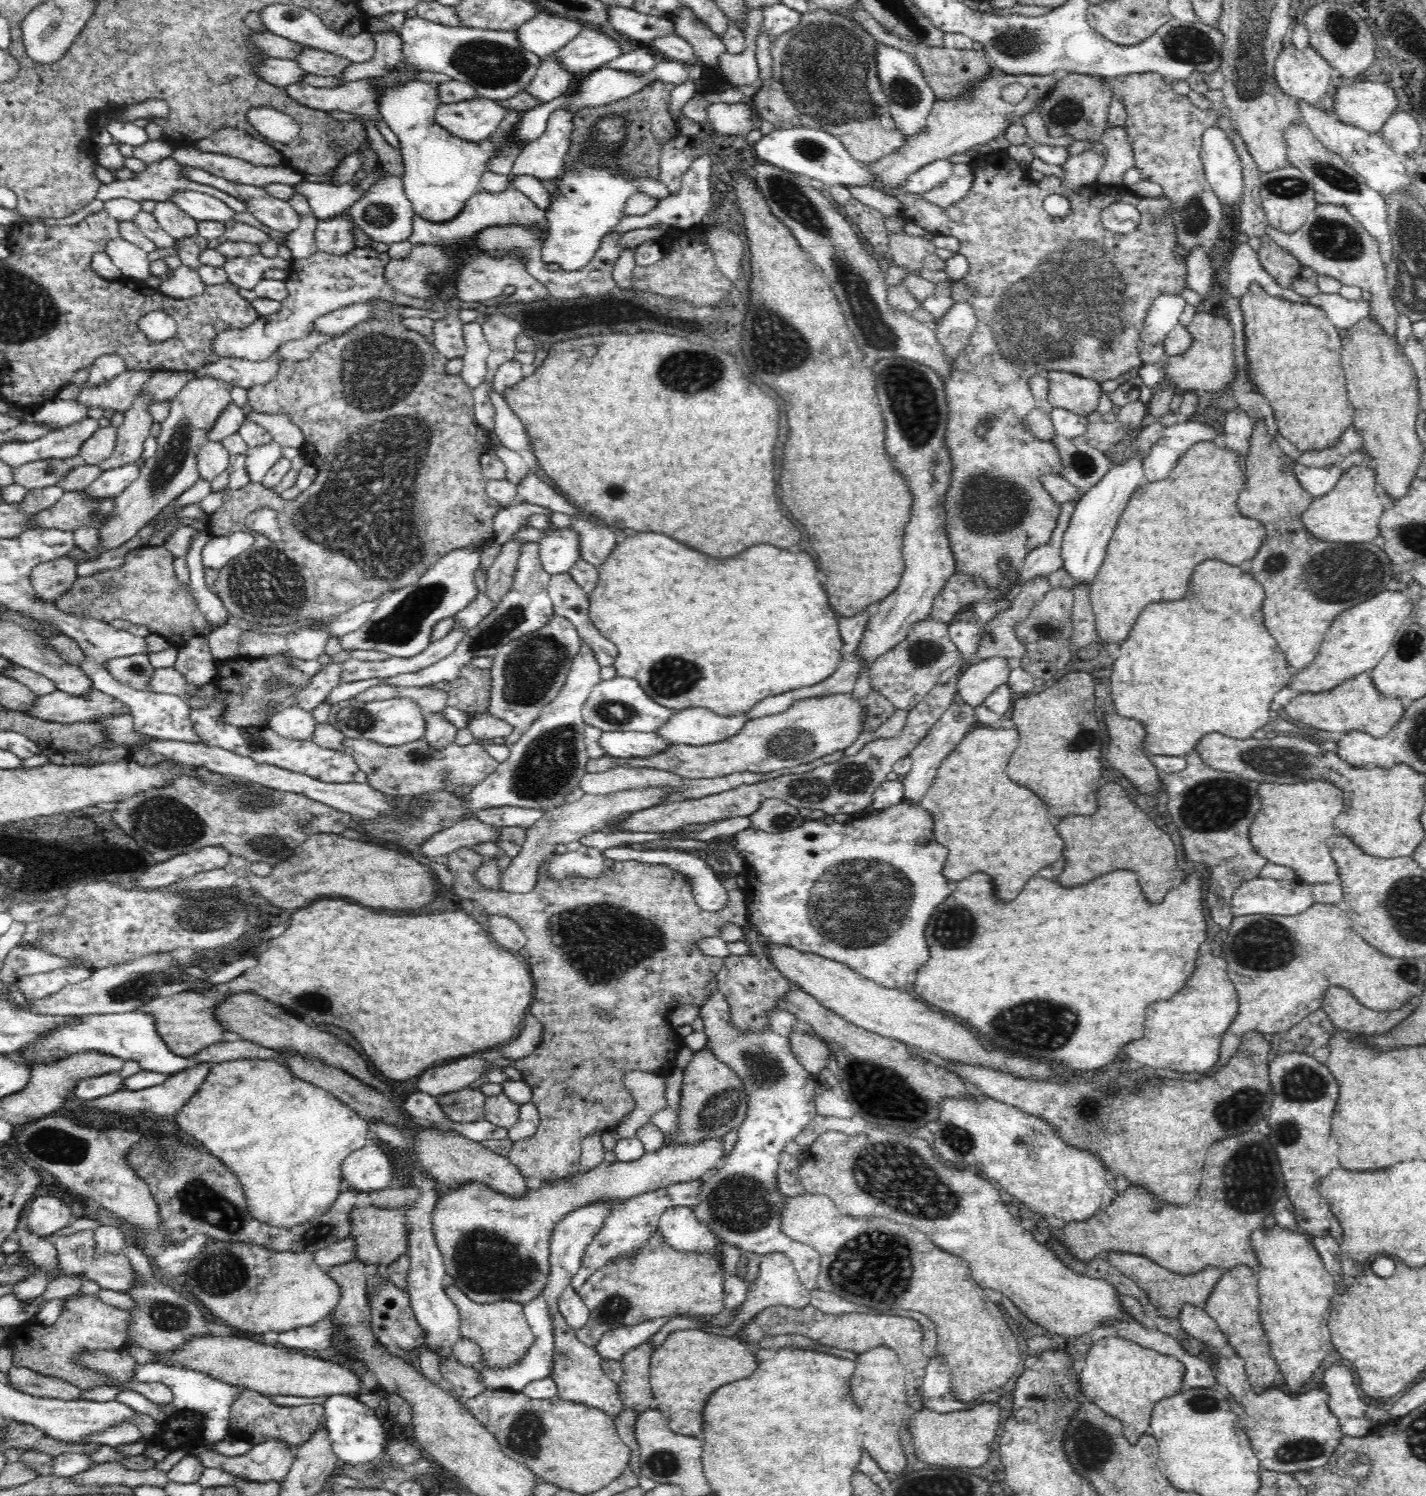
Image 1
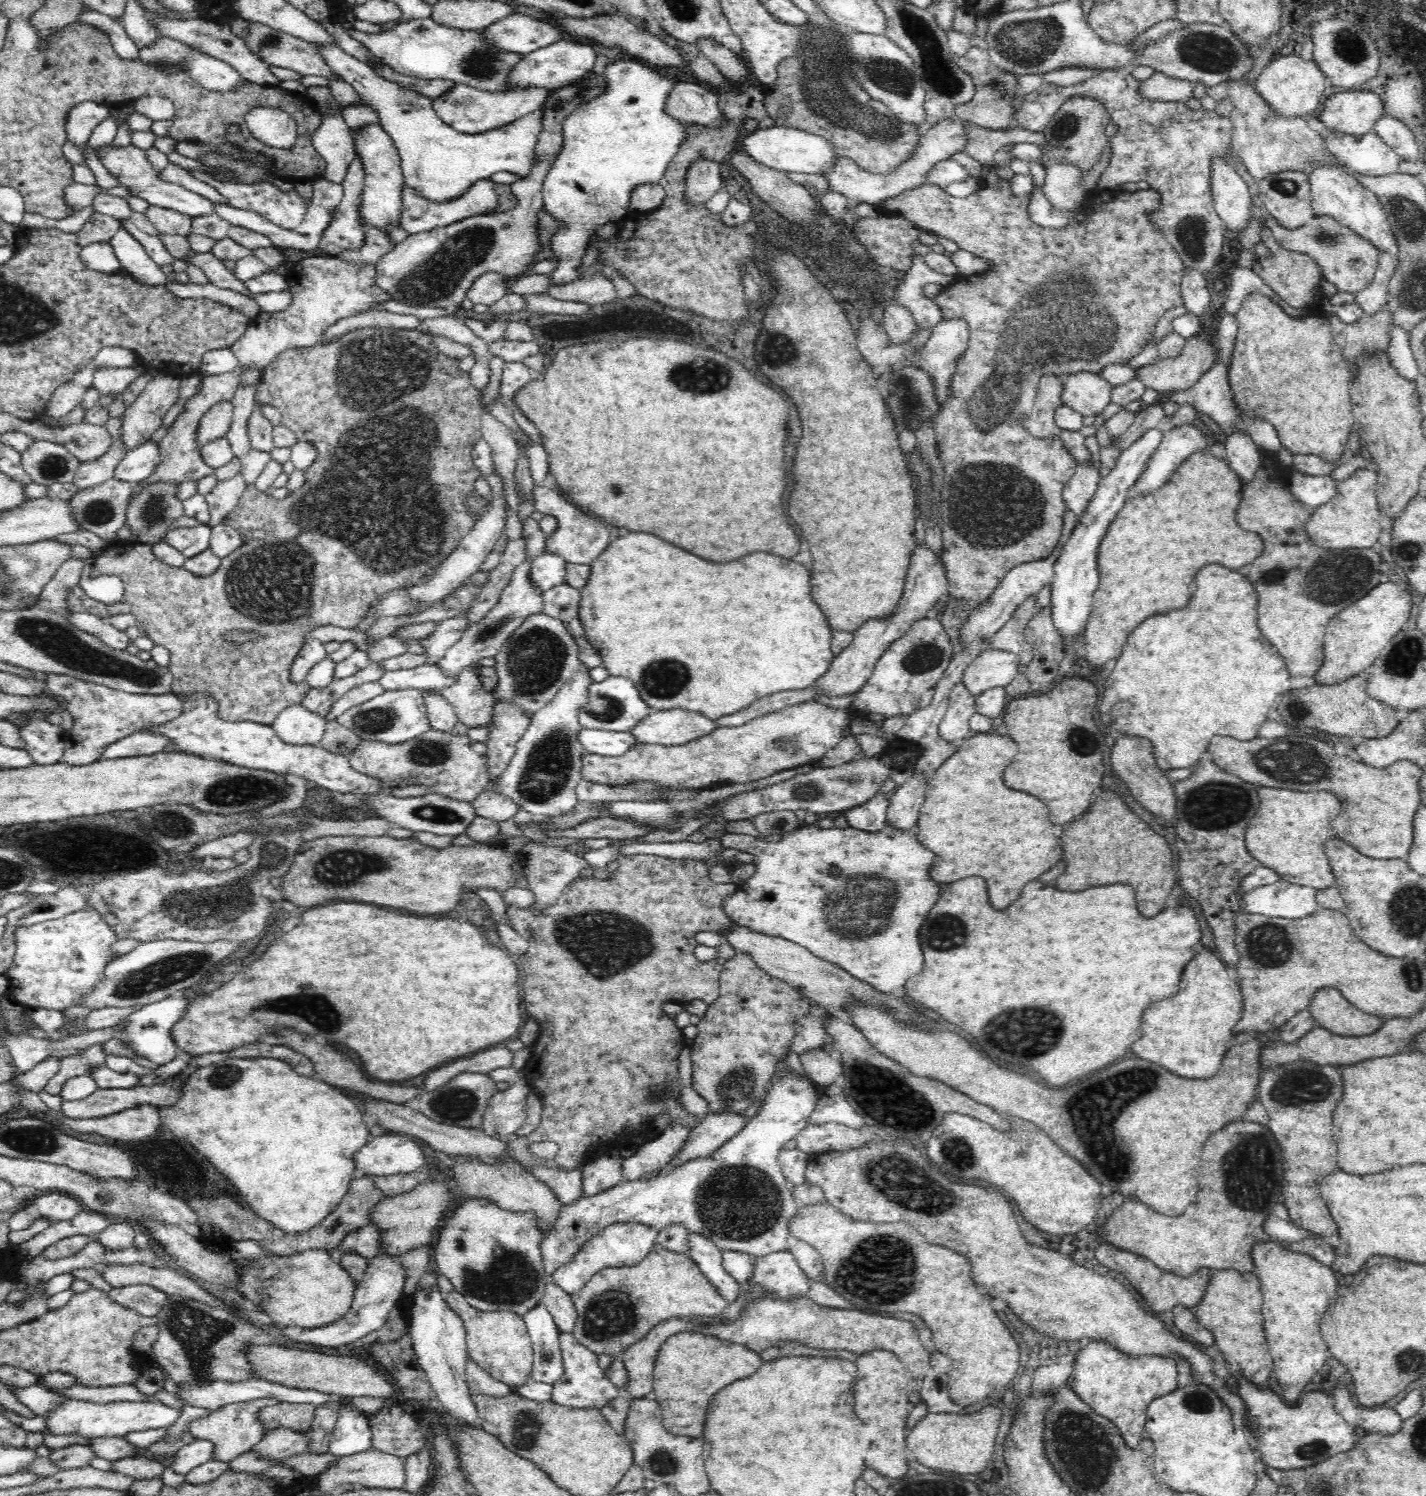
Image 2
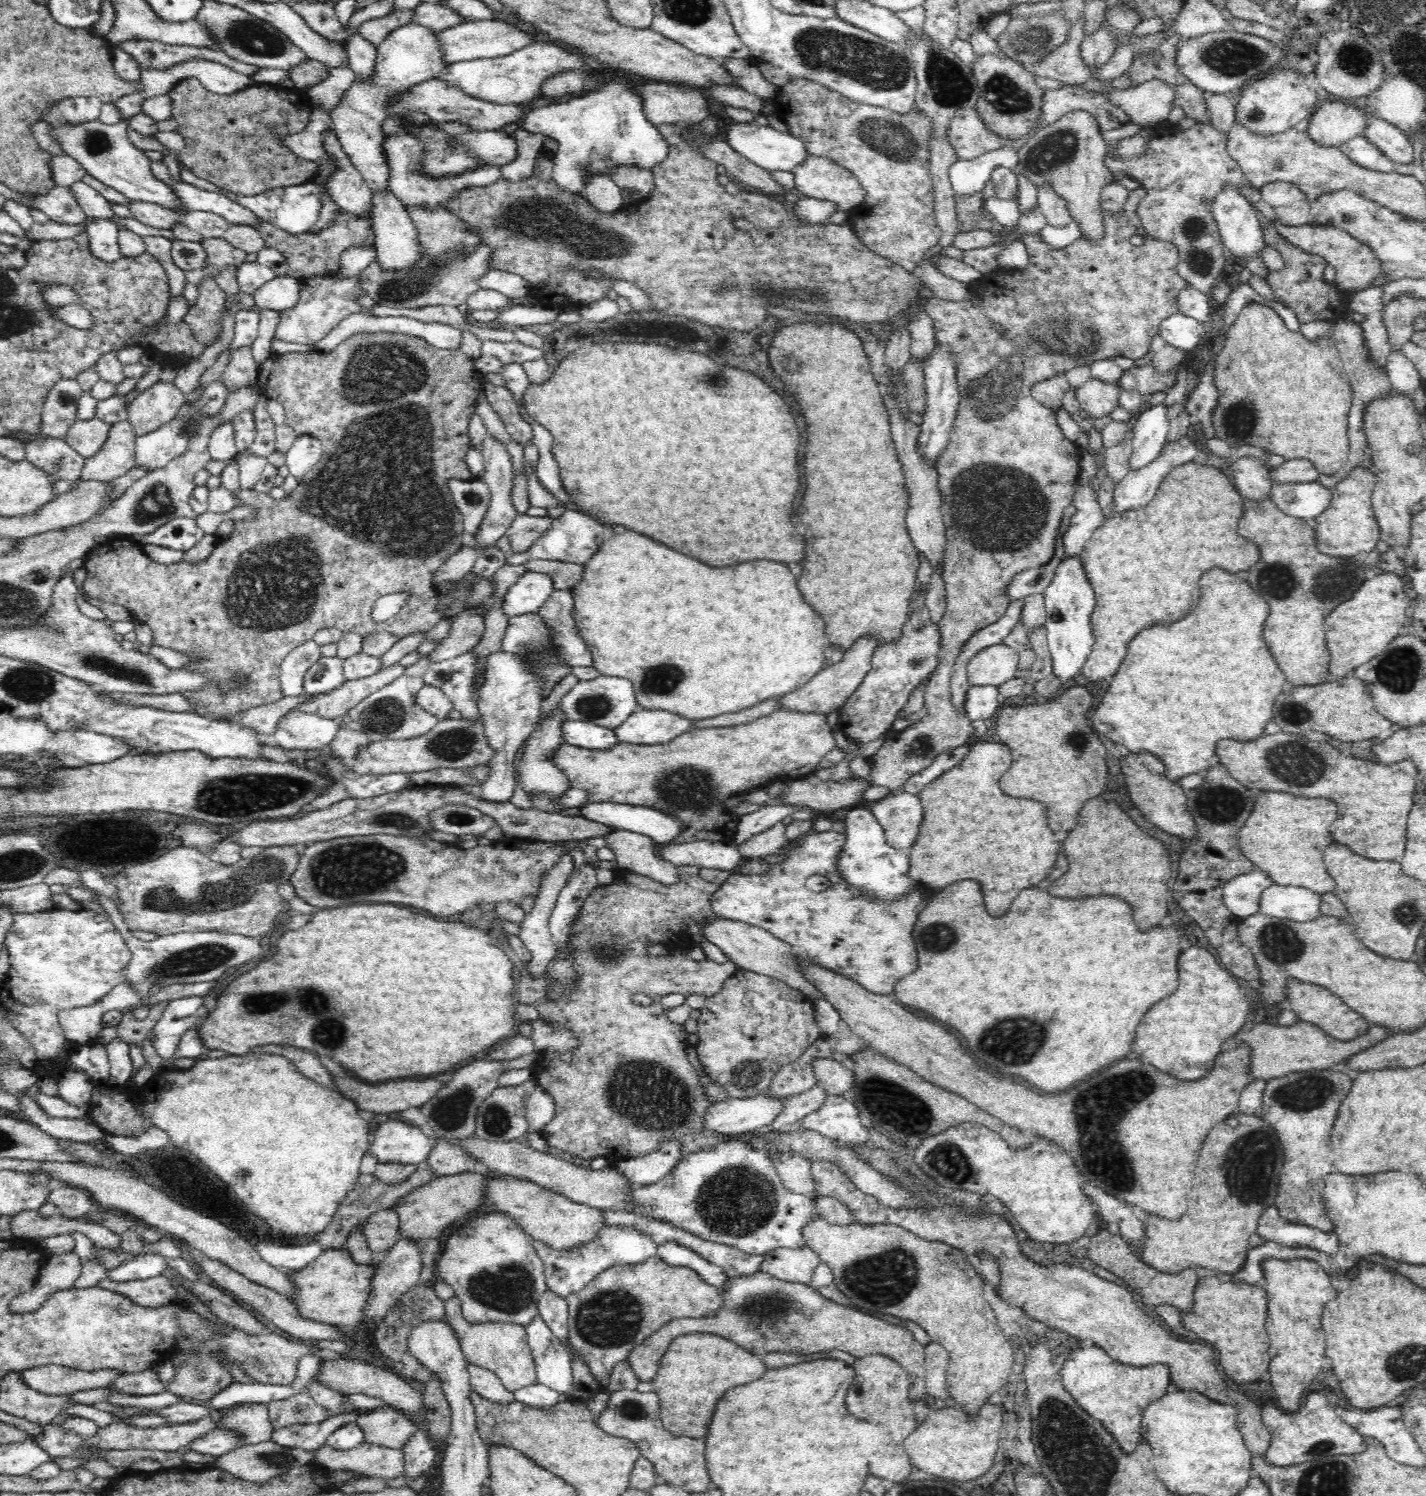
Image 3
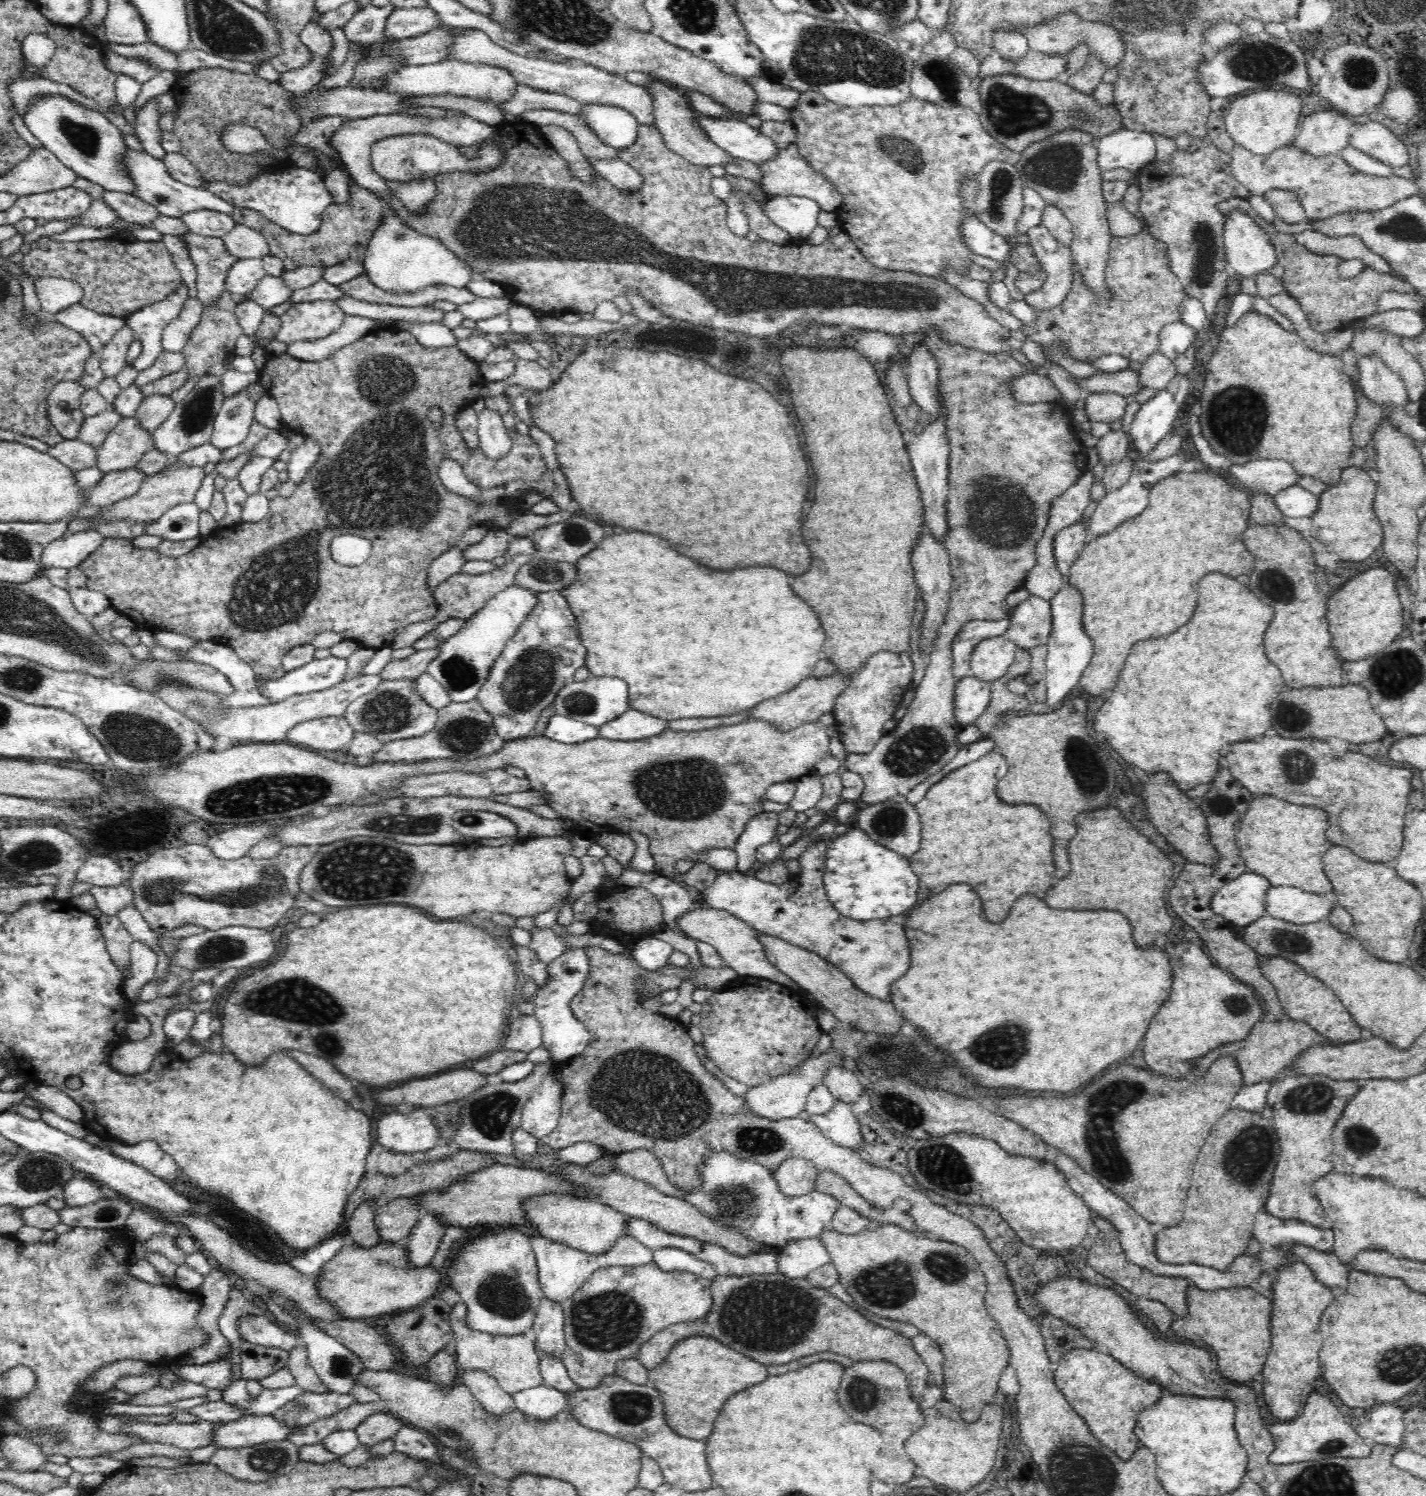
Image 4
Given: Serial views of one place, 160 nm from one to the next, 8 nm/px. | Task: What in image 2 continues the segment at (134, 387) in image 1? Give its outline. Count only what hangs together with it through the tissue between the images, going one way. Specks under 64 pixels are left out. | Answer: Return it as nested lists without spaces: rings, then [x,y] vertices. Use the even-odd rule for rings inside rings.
[[[93,367],[94,384],[92,387],[100,391],[100,396],[105,394],[116,395],[121,398],[122,392],[128,388],[129,384],[141,374],[146,374],[147,370],[138,372],[134,367],[114,368],[114,367]]]

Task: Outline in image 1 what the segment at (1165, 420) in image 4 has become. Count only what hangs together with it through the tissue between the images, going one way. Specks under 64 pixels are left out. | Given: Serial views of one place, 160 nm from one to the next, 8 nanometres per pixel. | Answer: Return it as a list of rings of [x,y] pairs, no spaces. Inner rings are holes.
[[[1132,453],[1129,457],[1124,464],[1112,465],[1102,480],[1087,490],[1076,503],[1061,548],[1063,570],[1073,578],[1073,586],[1091,584],[1096,578],[1120,516],[1136,488],[1144,484],[1143,458],[1138,453]]]

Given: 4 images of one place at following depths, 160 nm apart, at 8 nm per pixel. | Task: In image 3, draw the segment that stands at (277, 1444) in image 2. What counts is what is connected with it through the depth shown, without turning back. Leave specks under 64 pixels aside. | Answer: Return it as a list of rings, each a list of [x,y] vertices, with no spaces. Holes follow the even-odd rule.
[[[350,1409],[338,1415],[332,1415],[323,1422],[314,1424],[292,1424],[291,1426],[276,1429],[271,1440],[282,1446],[317,1451],[326,1445],[328,1438],[342,1426],[357,1423],[360,1412]]]

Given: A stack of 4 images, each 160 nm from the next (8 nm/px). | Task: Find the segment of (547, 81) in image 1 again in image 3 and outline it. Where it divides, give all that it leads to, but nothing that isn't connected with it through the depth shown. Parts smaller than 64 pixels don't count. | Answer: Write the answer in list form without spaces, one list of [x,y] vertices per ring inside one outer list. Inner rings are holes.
[[[437,78],[425,80],[401,92],[395,103],[387,106],[388,114],[404,114],[404,112],[420,112],[429,116],[431,120],[440,122],[460,121],[470,125],[474,131],[498,131],[505,124],[519,122],[526,112],[526,103],[494,104],[472,98],[461,88],[449,86]]]

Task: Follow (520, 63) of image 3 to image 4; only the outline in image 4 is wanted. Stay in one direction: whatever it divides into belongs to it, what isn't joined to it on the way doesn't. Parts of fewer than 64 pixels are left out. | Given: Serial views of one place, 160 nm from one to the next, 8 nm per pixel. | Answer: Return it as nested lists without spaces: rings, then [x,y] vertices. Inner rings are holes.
[[[448,60],[436,64],[406,66],[390,73],[383,80],[383,89],[386,92],[397,92],[409,96],[449,94],[498,105],[506,102],[506,99],[514,94],[518,85],[520,84],[516,82],[516,79],[504,69]]]

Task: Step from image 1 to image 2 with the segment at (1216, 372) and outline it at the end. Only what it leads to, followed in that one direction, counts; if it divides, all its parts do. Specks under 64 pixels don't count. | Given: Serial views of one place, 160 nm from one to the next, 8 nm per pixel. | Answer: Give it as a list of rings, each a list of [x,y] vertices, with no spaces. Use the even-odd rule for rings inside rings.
[[[1203,333],[1194,334],[1186,339],[1184,350],[1173,360],[1155,360],[1152,364],[1135,369],[1135,378],[1141,380],[1147,388],[1161,393],[1179,391],[1194,386],[1198,379],[1214,364],[1214,337]]]

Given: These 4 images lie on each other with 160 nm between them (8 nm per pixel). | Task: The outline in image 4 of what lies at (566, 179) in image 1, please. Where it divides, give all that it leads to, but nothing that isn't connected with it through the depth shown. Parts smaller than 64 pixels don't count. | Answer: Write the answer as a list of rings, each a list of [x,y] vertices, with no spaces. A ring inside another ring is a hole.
[[[586,104],[578,115],[586,119],[596,137],[612,148],[621,150],[633,145],[638,138],[637,118],[620,106]]]

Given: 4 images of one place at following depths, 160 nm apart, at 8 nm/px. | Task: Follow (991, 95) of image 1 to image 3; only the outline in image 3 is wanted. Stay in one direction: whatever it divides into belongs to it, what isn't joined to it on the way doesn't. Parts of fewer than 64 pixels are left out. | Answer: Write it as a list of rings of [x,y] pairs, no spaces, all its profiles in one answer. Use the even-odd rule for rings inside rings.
[[[808,155],[801,165],[791,171],[798,192],[802,192],[805,197],[830,201],[840,212],[856,210],[856,207],[866,200],[866,191],[860,181],[848,169],[838,166],[829,158]]]

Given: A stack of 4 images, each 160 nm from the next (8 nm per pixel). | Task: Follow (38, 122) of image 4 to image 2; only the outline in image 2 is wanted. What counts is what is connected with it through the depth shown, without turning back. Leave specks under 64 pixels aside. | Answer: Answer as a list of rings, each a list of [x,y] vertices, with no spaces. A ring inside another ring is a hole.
[[[104,145],[99,146],[95,151],[104,168],[118,180],[119,184],[127,186],[130,194],[146,200],[148,205],[177,210],[191,217],[215,213],[214,204],[210,200],[207,200],[200,194],[195,194],[195,192],[191,190],[186,190],[183,186],[164,181],[164,179],[160,177],[160,173],[154,170],[154,167],[152,167],[152,164],[148,161],[146,151],[134,145],[125,147]]]

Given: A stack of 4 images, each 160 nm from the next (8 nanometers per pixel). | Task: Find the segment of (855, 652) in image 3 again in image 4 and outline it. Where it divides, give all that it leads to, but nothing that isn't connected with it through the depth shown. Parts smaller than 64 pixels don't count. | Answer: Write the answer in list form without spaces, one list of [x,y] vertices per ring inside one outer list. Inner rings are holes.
[[[836,672],[836,674],[822,679],[804,679],[792,690],[759,702],[756,706],[746,710],[748,719],[769,722],[774,726],[779,726],[782,731],[792,730],[792,728],[802,726],[806,722],[819,720],[823,714],[833,712],[839,694],[848,686],[852,677],[844,677],[844,675],[840,675],[840,672]]]

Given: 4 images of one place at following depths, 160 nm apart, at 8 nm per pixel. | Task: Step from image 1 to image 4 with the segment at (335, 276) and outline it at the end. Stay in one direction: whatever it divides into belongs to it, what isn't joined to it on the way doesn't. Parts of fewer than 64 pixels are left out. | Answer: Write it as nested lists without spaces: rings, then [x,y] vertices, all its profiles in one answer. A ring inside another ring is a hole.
[[[336,301],[292,304],[280,317],[280,330],[274,339],[290,346],[293,342],[324,338],[342,326],[346,315]]]

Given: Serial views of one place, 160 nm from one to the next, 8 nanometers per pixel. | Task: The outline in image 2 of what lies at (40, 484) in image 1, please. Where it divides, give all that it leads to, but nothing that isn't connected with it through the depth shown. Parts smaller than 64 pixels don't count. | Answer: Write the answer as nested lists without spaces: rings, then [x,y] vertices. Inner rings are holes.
[[[36,441],[21,455],[27,476],[45,486],[54,482],[73,482],[82,464],[64,446],[49,441]]]

